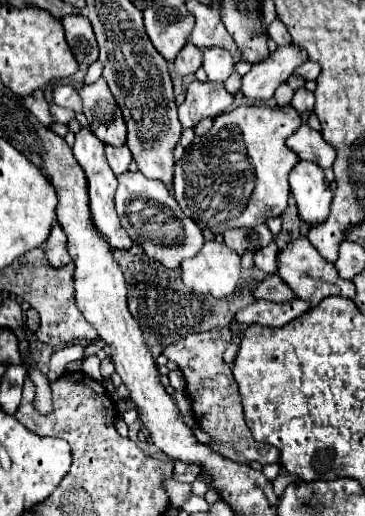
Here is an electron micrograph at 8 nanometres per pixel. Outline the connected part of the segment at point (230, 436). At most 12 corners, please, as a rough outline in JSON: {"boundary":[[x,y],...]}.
{"boundary":[[230,327],[164,347],[186,381],[210,449],[236,463],[278,463],[256,443],[224,361]]}

